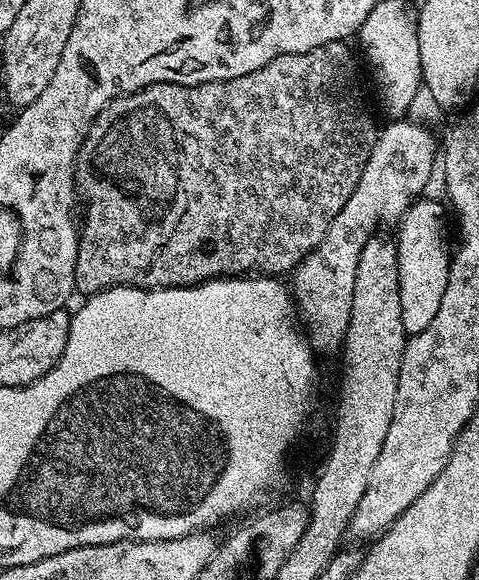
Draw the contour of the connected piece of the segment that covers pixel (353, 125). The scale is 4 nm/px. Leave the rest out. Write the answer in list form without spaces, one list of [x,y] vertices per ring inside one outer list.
[[[346,42],[317,45],[309,53],[293,53],[245,73],[245,77],[233,77],[225,81],[202,83],[186,87],[176,83],[151,83],[138,91],[120,94],[103,107],[91,122],[75,157],[74,186],[78,198],[83,201],[87,216],[81,219],[79,248],[76,251],[74,290],[90,297],[98,291],[109,291],[112,287],[194,287],[209,279],[220,277],[243,277],[248,273],[271,273],[274,267],[292,266],[310,253],[325,237],[333,217],[341,213],[345,201],[355,192],[357,181],[367,164],[371,146],[377,138],[375,119],[367,112],[363,100],[363,87],[359,84],[359,67],[355,55]]]

